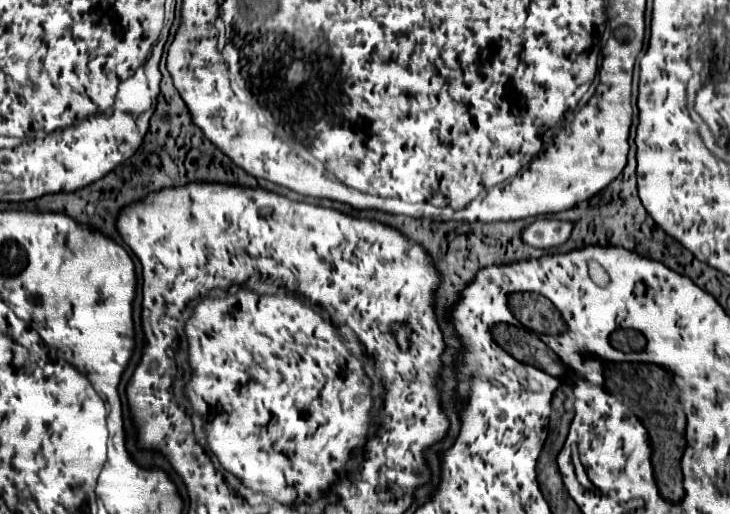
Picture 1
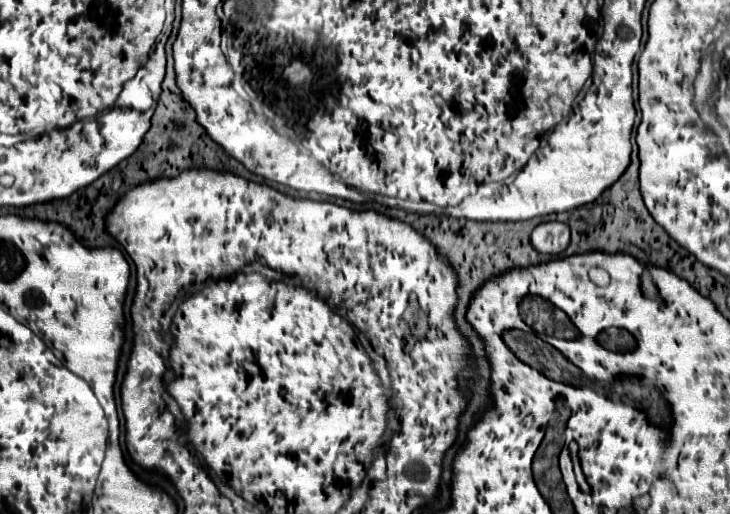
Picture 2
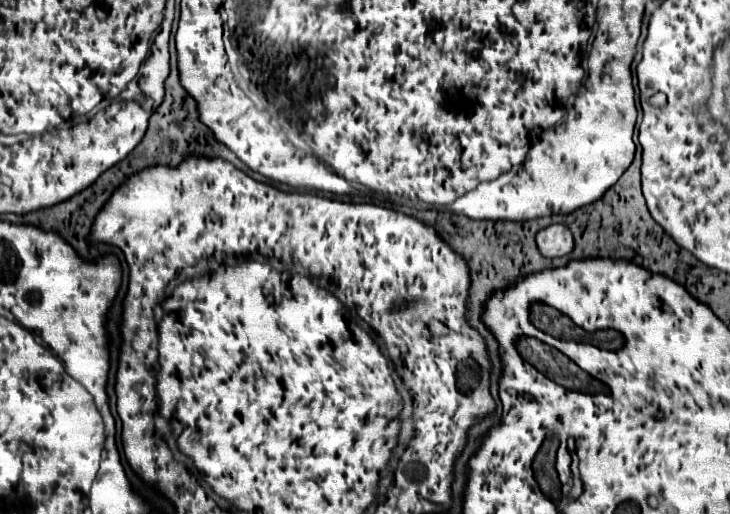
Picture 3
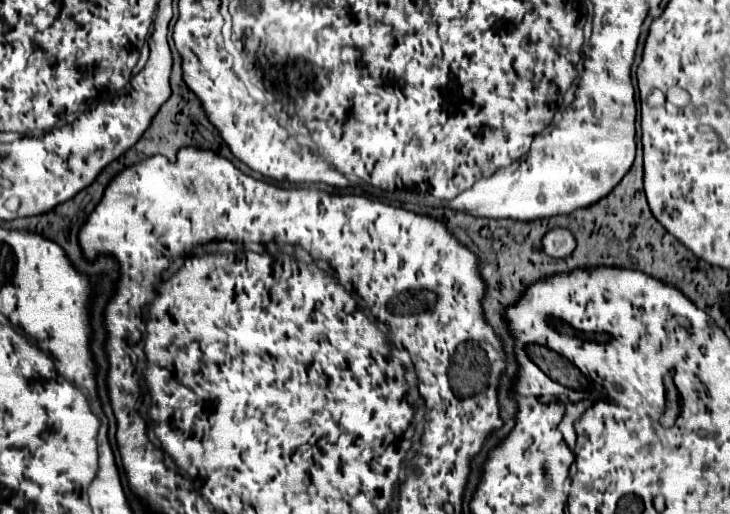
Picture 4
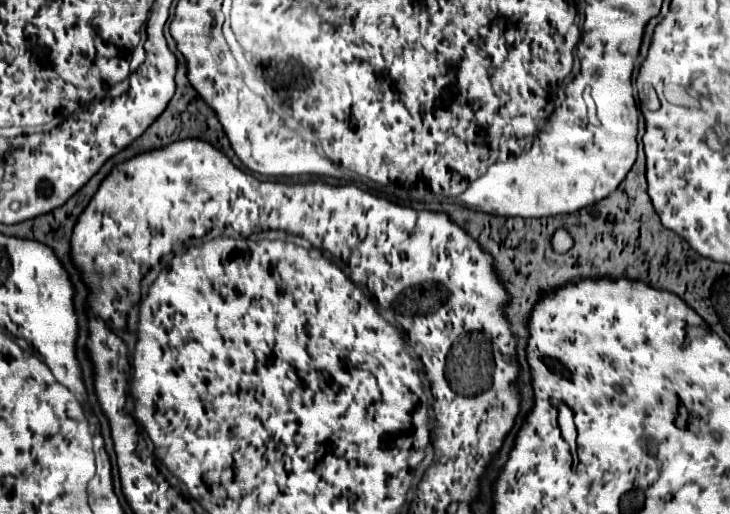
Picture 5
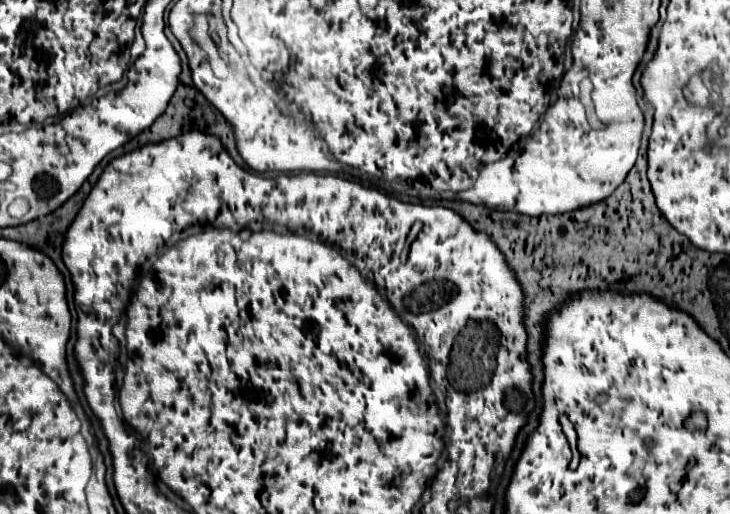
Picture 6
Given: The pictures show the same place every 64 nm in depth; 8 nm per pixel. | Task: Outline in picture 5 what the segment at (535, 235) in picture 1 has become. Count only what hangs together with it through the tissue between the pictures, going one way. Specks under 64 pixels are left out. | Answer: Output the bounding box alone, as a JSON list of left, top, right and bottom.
[552,230,572,252]

